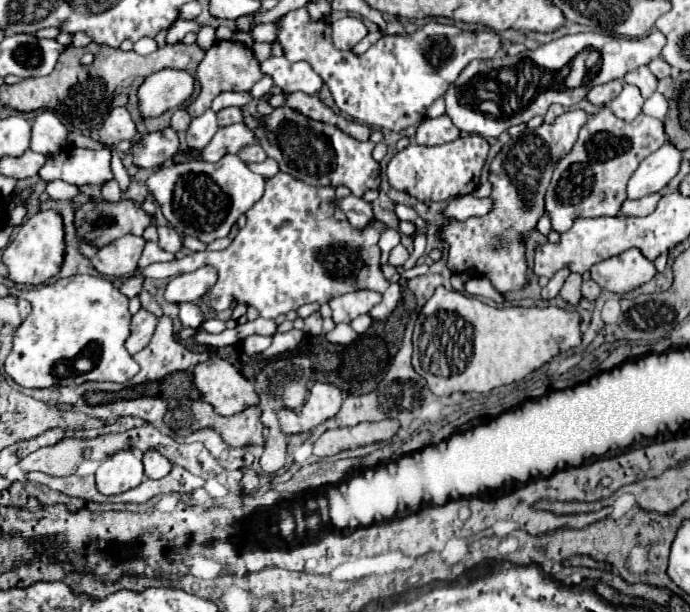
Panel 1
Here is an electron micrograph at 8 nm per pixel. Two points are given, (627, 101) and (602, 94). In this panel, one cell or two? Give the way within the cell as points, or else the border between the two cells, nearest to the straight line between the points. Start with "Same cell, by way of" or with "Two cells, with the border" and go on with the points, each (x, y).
Two cells, with the border (607, 107), (607, 105), (614, 98), (617, 98), (621, 94), (621, 91), (623, 90), (623, 83)

